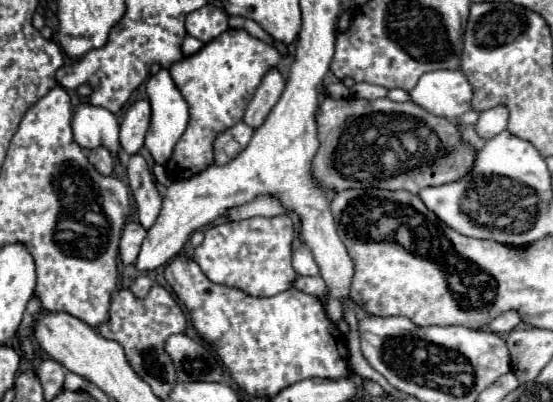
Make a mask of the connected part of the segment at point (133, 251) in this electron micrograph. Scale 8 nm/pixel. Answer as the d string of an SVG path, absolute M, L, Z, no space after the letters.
M127 223L123 227L123 235L119 241L119 257L125 265L131 265L139 255L143 237L147 237L147 231L139 223Z

